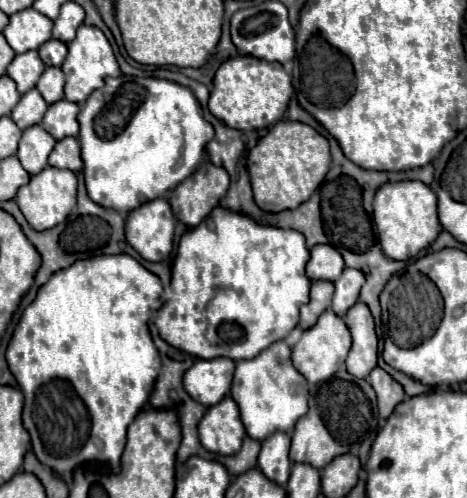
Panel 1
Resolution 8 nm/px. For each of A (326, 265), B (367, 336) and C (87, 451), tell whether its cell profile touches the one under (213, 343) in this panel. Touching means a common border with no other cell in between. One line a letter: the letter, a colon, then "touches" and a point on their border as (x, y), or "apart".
A: touches (306, 265)
B: apart
C: touches (157, 306)

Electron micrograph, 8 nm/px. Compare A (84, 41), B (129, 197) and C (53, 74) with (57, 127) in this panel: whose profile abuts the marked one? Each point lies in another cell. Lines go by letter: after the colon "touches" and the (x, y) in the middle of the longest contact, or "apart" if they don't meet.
A: touches (72, 102)
B: touches (78, 121)
C: touches (57, 101)

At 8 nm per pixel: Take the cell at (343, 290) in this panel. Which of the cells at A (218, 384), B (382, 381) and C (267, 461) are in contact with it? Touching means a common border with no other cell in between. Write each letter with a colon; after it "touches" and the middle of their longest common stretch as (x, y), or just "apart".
A: apart
B: apart
C: apart

